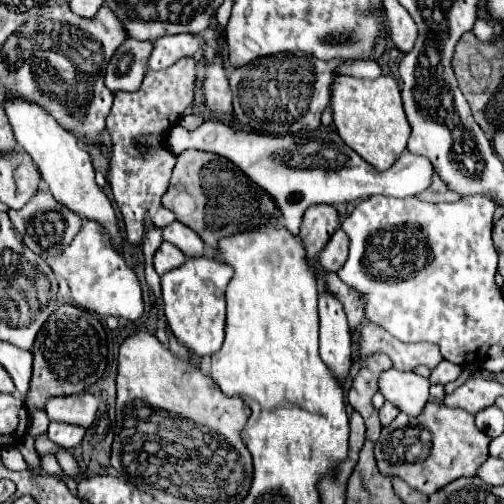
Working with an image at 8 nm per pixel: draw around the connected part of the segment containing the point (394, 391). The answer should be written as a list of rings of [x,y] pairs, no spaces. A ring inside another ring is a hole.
[[[388,369],[380,373],[378,379],[378,391],[384,395],[386,401],[390,401],[394,407],[398,407],[406,415],[420,415],[430,393],[428,379],[410,373],[410,371],[398,371]]]

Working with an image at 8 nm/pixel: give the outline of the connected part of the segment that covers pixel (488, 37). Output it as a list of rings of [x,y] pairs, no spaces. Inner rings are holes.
[[[478,19],[478,21],[474,23],[472,33],[474,33],[480,41],[492,41],[492,39],[494,39],[494,27],[492,27],[492,23],[488,23],[488,21],[484,21],[484,19]]]

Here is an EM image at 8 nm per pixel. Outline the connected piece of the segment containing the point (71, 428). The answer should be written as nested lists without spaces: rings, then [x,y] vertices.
[[[52,421],[48,427],[48,437],[62,449],[74,449],[82,437],[84,437],[84,429],[76,427],[76,425],[68,425],[68,423],[56,423]]]

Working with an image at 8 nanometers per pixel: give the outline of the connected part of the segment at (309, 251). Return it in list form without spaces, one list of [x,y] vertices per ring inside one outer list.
[[[312,205],[306,209],[300,227],[300,241],[306,249],[306,257],[314,259],[324,245],[330,241],[332,233],[340,227],[338,211],[332,205]]]

